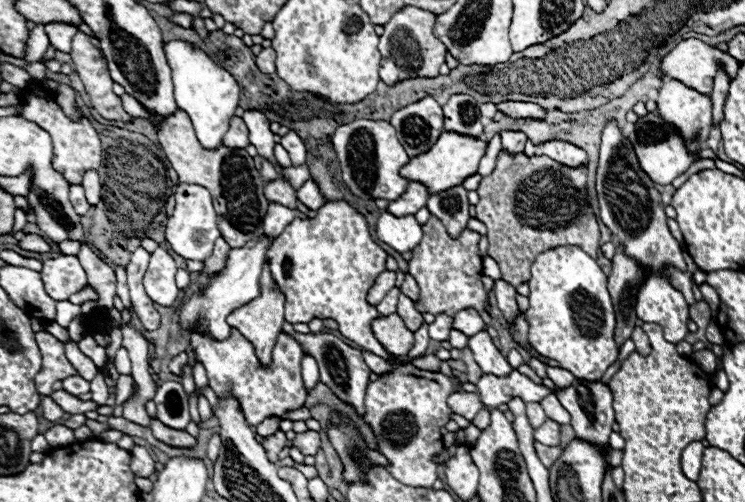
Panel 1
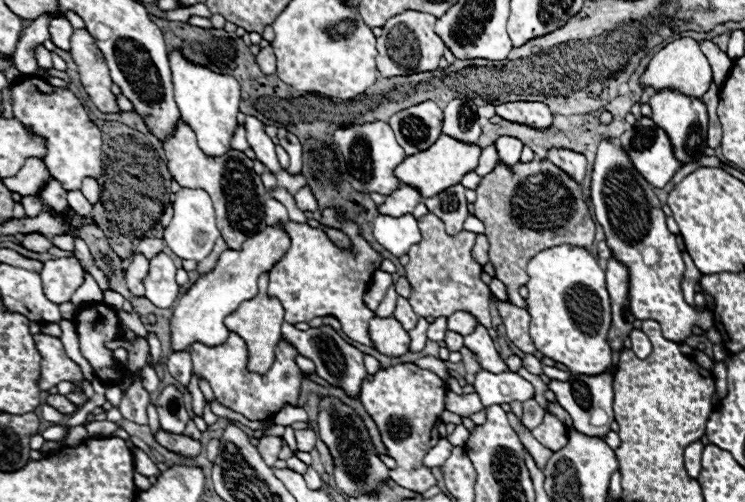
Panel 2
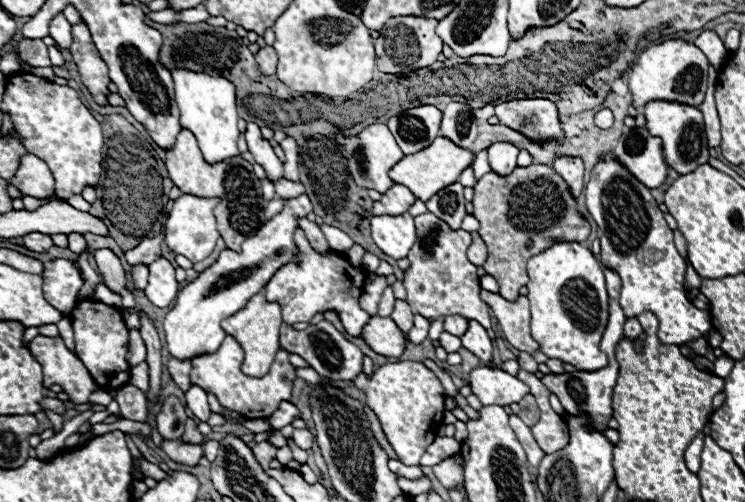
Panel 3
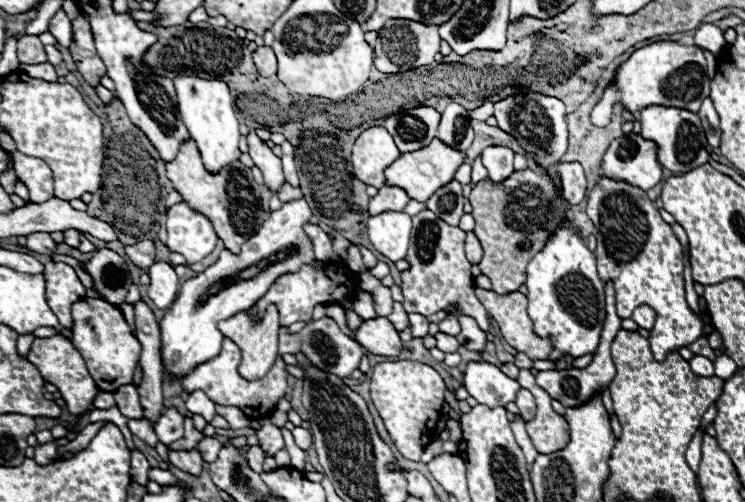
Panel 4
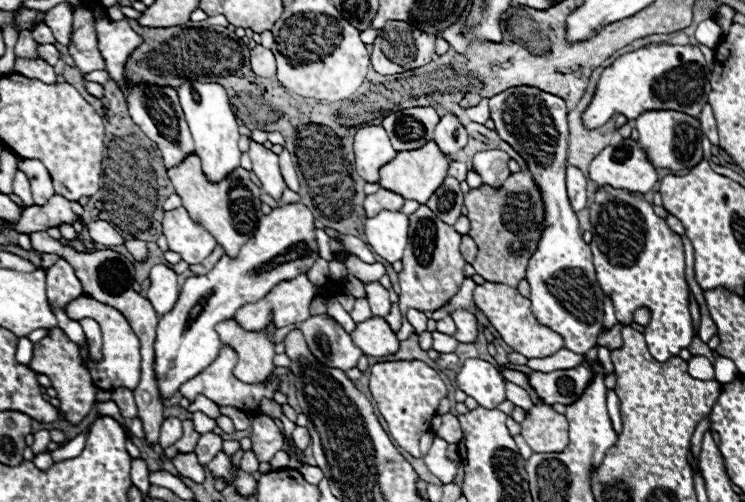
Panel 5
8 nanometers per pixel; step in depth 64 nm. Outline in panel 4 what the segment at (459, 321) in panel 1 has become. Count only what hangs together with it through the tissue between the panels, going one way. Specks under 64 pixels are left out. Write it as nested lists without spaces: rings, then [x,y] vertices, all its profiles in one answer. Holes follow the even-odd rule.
[[[446,316],[438,326],[440,326],[440,332],[444,332],[444,334],[450,334],[450,336],[460,334],[460,322],[458,322],[458,316]]]

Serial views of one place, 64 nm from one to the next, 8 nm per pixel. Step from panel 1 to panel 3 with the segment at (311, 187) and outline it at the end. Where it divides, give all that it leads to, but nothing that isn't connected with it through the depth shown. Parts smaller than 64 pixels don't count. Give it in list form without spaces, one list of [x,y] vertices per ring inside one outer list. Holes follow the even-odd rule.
[[[300,194],[298,198],[292,198],[284,204],[282,214],[268,220],[252,238],[248,238],[242,244],[242,252],[222,250],[220,258],[200,276],[186,284],[178,298],[174,308],[164,318],[164,334],[166,334],[166,346],[168,352],[176,358],[194,358],[202,352],[216,352],[226,338],[226,332],[222,330],[220,322],[236,310],[244,308],[244,304],[260,292],[260,288],[272,278],[272,274],[284,266],[284,262],[290,262],[292,254],[296,252],[292,234],[298,226],[296,216],[308,216],[312,212],[312,202],[306,194]]]

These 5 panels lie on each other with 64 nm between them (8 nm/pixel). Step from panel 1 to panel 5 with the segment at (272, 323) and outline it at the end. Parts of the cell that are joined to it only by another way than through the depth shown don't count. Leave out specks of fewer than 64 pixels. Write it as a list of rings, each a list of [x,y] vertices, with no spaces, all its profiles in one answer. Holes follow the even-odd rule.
[[[234,318],[216,326],[220,342],[238,352],[238,364],[234,372],[242,382],[262,382],[274,370],[276,344],[268,338],[274,330],[276,326],[270,322],[268,328],[260,332],[248,332]]]

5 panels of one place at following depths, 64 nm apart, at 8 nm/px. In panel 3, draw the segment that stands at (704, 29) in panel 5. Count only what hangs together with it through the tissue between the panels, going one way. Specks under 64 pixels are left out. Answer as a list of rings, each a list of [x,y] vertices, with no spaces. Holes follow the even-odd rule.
[[[704,30],[704,32],[694,40],[694,44],[696,44],[700,50],[704,50],[706,58],[710,60],[710,64],[716,68],[716,72],[720,72],[722,66],[724,66],[724,62],[726,62],[726,58],[728,58],[728,50],[724,48],[724,42],[722,42],[712,30]]]

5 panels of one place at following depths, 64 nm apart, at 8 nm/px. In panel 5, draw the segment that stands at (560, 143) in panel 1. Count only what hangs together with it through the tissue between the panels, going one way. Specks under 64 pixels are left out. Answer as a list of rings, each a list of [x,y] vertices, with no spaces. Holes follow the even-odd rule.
[[[566,164],[566,192],[574,210],[582,210],[588,204],[586,196],[586,176],[580,168]]]

